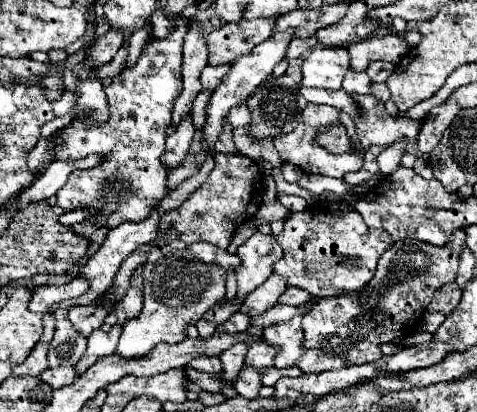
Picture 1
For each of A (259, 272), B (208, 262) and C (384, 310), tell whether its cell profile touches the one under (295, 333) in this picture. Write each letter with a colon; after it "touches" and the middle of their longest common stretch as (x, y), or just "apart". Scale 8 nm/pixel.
A: apart
B: apart
C: touches (303, 342)

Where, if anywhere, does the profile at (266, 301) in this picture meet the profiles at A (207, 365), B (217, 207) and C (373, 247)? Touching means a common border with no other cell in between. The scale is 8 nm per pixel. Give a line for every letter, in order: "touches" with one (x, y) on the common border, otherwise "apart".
A: apart
B: apart
C: touches (282, 277)

